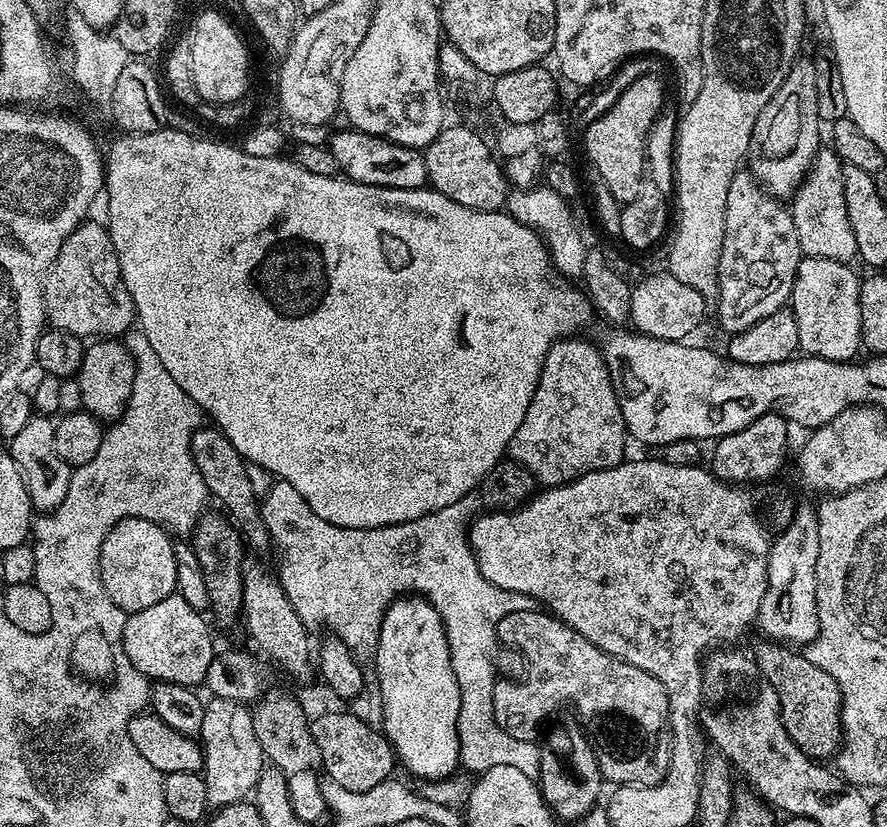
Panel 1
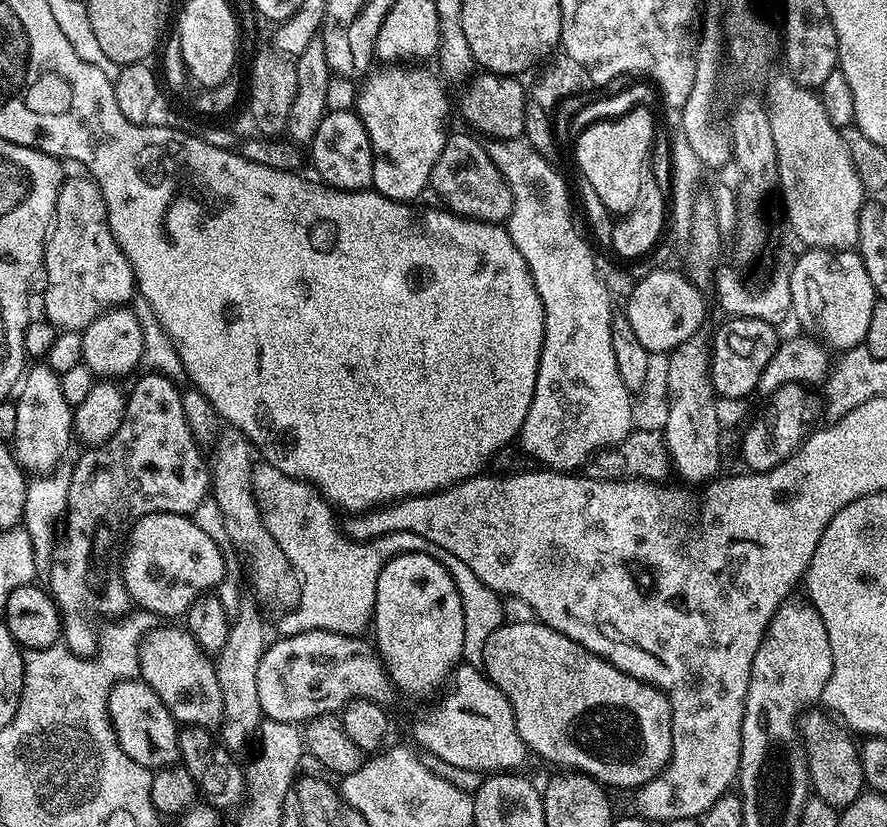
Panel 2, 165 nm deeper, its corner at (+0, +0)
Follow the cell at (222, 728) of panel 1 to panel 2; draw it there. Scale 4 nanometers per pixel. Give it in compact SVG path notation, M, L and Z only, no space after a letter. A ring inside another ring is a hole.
M247 598L240 604L240 609L234 612L234 619L228 626L226 646L215 653L214 663L218 674L218 686L222 686L222 710L224 719L218 729L219 739L225 748L233 754L248 744L248 739L259 733L262 723L262 713L258 702L258 662L266 647L264 640L264 616L259 612L257 601Z

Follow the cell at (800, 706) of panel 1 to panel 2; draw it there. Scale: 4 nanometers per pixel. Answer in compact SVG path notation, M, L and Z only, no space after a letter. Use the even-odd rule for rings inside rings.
M816 710L805 711L798 720L798 740L804 745L804 756L808 759L810 788L827 804L833 804L837 810L843 810L846 805L861 796L866 788L864 771L860 765L861 749L852 741L853 733L837 723L827 711L812 711Z

